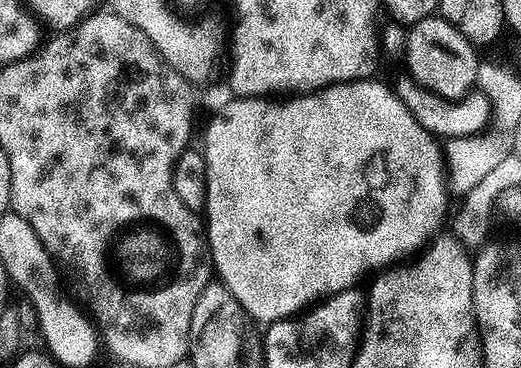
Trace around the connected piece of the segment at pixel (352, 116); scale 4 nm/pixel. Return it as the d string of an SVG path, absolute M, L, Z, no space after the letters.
M377 78L352 80L346 84L332 84L320 92L293 94L288 98L229 98L210 118L203 143L207 162L207 202L203 213L207 225L207 252L216 275L217 272L221 275L218 276L220 283L225 284L231 294L235 294L246 317L253 319L254 316L262 320L265 326L274 320L290 319L326 296L334 296L336 292L360 285L365 275L368 277L378 270L416 257L442 231L441 223L444 220L446 223L451 197L447 183L447 160L442 145L441 148L437 145L440 144L438 137L419 126L411 110L407 110L407 106L403 106L397 97L396 91L379 81Z

